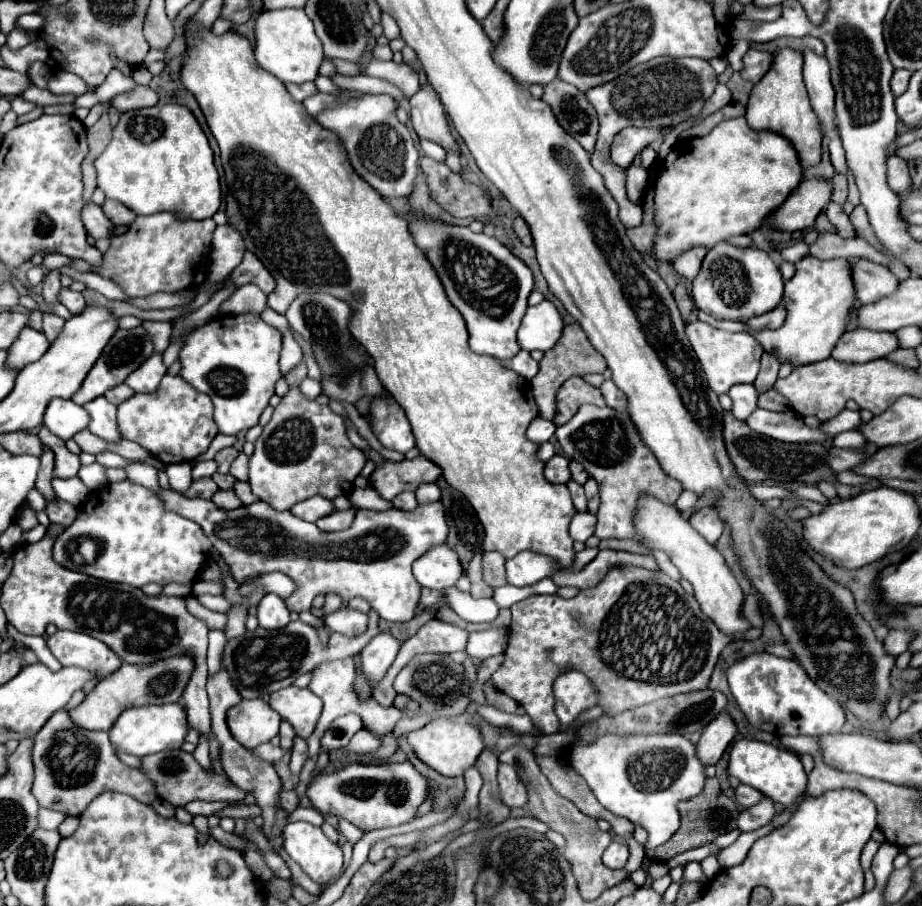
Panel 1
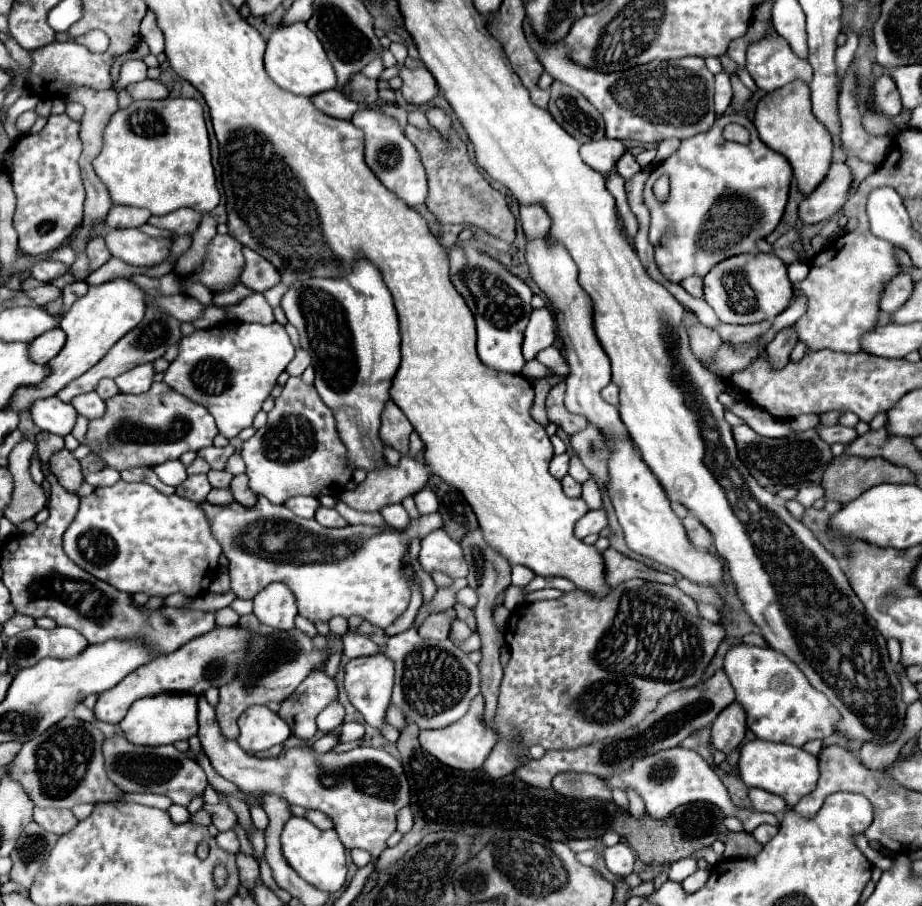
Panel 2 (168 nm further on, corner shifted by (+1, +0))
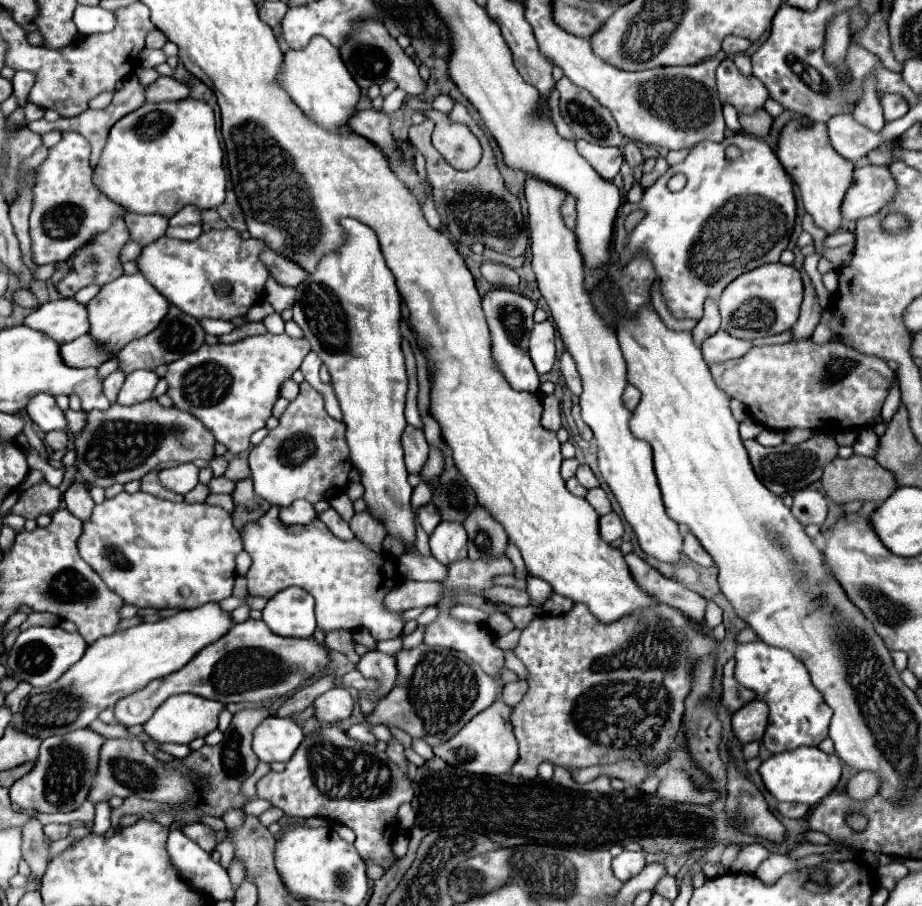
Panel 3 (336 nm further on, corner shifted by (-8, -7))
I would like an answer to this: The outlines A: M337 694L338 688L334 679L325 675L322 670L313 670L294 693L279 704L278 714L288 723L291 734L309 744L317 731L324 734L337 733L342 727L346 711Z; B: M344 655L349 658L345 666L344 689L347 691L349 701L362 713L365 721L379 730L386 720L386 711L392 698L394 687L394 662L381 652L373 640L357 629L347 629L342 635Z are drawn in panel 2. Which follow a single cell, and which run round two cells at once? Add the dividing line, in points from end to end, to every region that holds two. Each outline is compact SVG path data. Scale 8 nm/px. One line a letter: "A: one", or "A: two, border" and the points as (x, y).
A: two, border (336, 698), (329, 702), (316, 716), (315, 724), (318, 730)
B: two, border (380, 651), (364, 655), (349, 660)

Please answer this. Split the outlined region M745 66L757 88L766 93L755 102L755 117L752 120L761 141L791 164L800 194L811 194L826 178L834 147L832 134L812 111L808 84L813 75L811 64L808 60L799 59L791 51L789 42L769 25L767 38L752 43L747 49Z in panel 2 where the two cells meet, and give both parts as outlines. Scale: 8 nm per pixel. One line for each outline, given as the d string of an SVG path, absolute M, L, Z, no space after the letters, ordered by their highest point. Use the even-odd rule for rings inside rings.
M769 25L769 35L767 38L757 43L752 43L746 52L747 71L749 71L753 82L757 84L757 88L761 92L768 93L773 90L778 90L780 87L786 86L787 83L794 82L795 79L800 79L804 84L812 81L813 71L808 60L799 59L795 52L791 51L789 42L777 34L775 28Z
M795 79L758 99L752 120L761 141L791 164L800 194L811 194L826 178L827 170L832 164L834 147L832 134L815 118L810 97L809 84Z

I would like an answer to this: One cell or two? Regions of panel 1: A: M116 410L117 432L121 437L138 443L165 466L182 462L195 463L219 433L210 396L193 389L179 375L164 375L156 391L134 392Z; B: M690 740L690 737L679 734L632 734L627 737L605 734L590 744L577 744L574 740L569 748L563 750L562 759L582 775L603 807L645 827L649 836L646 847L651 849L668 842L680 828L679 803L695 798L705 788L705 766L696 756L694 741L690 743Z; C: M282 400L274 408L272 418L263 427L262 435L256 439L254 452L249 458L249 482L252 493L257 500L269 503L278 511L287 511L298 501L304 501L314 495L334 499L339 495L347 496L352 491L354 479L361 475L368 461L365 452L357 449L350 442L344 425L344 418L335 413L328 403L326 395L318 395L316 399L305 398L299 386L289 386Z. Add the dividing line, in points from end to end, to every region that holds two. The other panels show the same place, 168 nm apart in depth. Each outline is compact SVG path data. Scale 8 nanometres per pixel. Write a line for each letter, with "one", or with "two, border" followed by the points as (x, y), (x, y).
A: one
B: one
C: one

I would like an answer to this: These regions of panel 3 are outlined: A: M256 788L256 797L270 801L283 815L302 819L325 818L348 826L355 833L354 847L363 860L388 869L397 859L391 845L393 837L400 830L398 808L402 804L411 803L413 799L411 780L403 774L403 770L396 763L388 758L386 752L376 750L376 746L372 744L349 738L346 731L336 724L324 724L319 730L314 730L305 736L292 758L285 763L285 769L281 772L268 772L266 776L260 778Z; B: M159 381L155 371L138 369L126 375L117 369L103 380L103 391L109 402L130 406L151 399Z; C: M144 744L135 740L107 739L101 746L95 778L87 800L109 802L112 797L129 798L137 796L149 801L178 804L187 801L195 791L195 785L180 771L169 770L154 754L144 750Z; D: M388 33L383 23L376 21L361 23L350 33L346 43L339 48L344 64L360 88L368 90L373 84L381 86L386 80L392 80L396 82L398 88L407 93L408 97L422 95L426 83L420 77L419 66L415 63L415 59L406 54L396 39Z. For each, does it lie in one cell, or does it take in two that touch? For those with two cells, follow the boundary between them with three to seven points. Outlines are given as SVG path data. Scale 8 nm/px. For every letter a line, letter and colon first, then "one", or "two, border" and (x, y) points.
A: one
B: two, border (127, 375), (118, 390), (116, 402)
C: one
D: one

